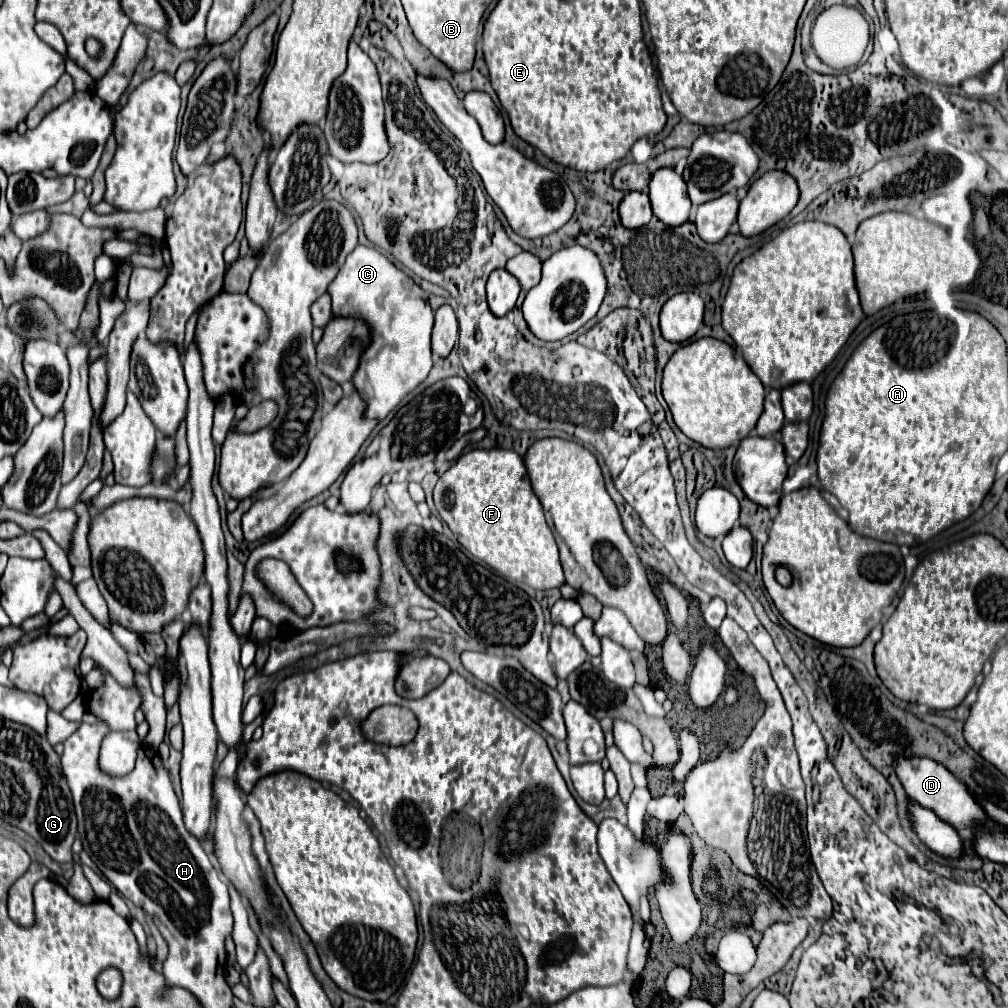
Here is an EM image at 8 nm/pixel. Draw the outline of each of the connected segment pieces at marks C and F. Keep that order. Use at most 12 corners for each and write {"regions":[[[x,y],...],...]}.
{"regions":[[[360,244],[328,286],[374,338],[354,376],[382,420],[432,368],[428,296]],[[470,450],[436,482],[456,540],[512,582],[564,584],[512,450]]]}

